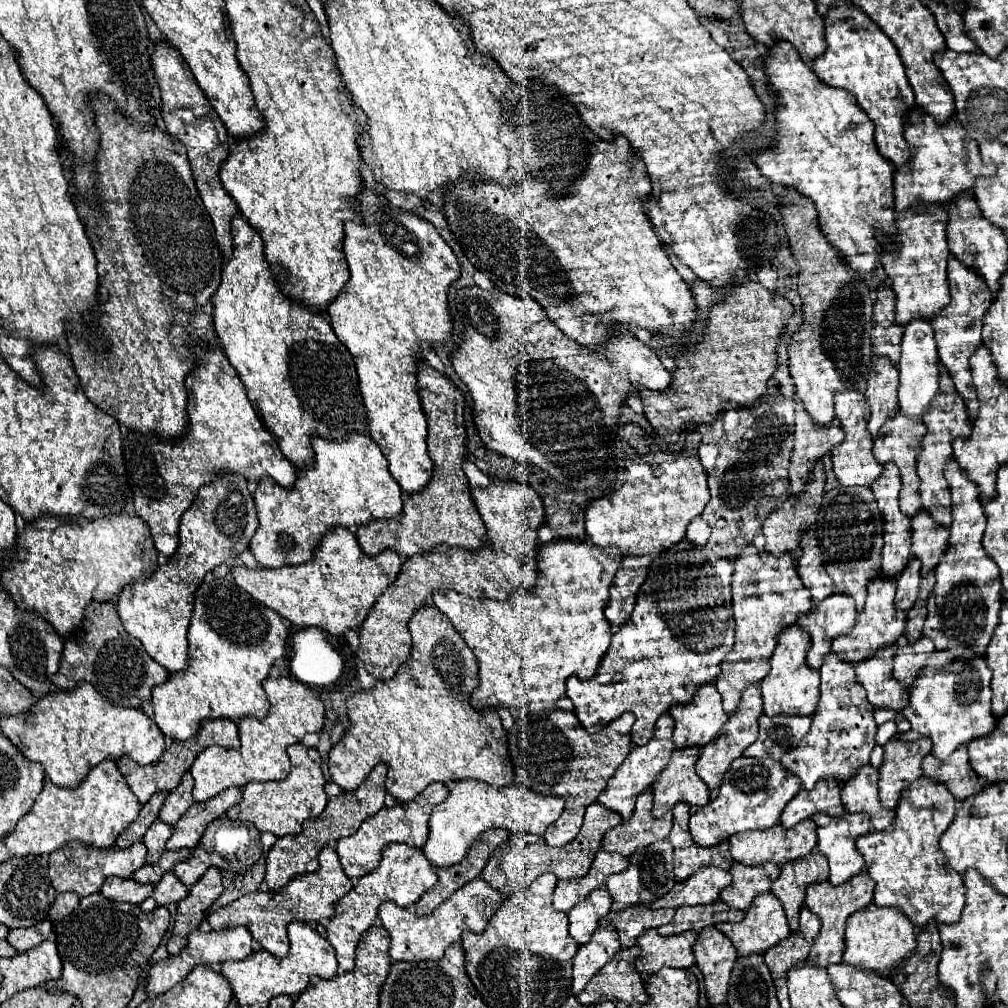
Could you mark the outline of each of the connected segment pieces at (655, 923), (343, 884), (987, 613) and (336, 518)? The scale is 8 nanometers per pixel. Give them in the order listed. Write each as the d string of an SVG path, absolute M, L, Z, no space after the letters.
M631 905L621 911L609 911L599 923L613 923L617 927L621 947L629 949L637 943L641 933L665 925L673 915L675 909L649 909L647 905Z
M325 845L321 849L321 853L319 853L319 869L317 871L293 877L279 891L267 891L267 893L253 891L253 893L247 893L247 895L239 897L237 901L233 901L233 903L229 903L225 907L219 907L217 911L211 911L207 915L207 921L209 921L213 931L243 925L243 927L247 927L251 931L253 939L265 951L285 957L287 951L289 951L287 925L291 921L295 921L295 919L299 919L299 921L303 919L309 925L315 925L321 919L329 919L333 915L333 901L337 901L339 897L349 893L351 887L353 887L353 881L345 875L345 871L343 871L343 867L339 863L339 855L335 853L335 849Z
M951 457L951 461L947 463L947 469L945 469L945 477L947 477L947 481L949 481L949 485L951 485L951 495L953 495L953 523L951 523L951 527L949 527L949 531L951 531L951 537L949 537L949 549L947 549L947 553L943 555L943 559L939 561L939 565L935 567L935 577L937 577L937 583L935 583L935 587L933 587L933 595L927 599L927 611L929 611L929 615L927 615L927 621L925 621L925 629L923 629L923 635L925 637L929 637L929 639L933 639L935 641L935 645L937 645L937 649L945 649L947 647L947 641L951 641L951 639L957 639L957 641L963 641L969 649L975 649L977 653L985 653L985 647L989 645L989 641L991 641L991 633L995 631L995 625L999 625L999 609L1001 609L1001 577L999 577L999 569L997 569L997 565L995 565L995 561L991 561L991 557L985 553L985 549L983 549L983 545L981 545L981 539L983 539L983 529L985 529L985 521L983 521L983 505L981 505L981 499L979 499L979 489L977 489L977 485L975 483L971 483L971 479L963 473L963 469L959 467L959 463L957 461L953 461L953 457Z
M351 431L351 435L347 435L341 441L315 435L315 437L311 437L311 447L313 447L313 453L315 453L315 457L313 457L315 465L299 469L297 481L293 483L291 489L277 485L271 477L263 477L257 483L257 491L255 491L253 497L255 497L257 517L259 517L259 529L253 535L249 549L255 555L255 559L261 567L277 569L277 567L283 567L283 565L305 563L305 561L313 559L315 541L321 541L323 533L327 533L329 529L357 527L357 525L363 525L371 519L397 517L403 509L401 487L391 477L391 473L387 469L387 459L383 457L381 449L377 447L377 443L369 435Z

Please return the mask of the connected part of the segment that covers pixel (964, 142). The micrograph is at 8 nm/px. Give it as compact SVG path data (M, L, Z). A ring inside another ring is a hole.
M911 109L905 119L903 137L909 145L911 157L905 165L895 169L895 211L905 211L917 201L945 205L959 191L971 191L977 177L995 175L995 165L983 163L979 155L979 145L975 143L975 139L967 135L967 131L955 115L951 117L951 121L937 123L935 117L927 111Z

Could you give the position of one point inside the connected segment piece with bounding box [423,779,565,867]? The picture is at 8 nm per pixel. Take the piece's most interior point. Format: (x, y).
(471, 807)

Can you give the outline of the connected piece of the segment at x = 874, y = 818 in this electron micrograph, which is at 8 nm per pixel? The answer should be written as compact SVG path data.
M871 763L861 765L855 771L855 777L843 783L841 801L845 809L851 813L859 813L859 811L869 813L873 829L883 831L891 825L895 813L881 805L879 793L877 793L877 781L879 781L877 769Z

